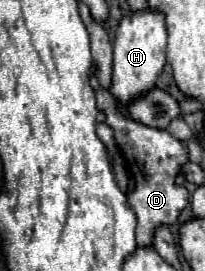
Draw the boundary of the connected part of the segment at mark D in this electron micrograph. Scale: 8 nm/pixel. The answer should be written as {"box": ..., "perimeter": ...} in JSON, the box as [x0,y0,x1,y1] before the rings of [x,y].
{"box":[91,76,189,246],"perimeter":[[[91,76],[91,86],[95,88],[97,96],[97,108],[105,112],[105,122],[115,130],[115,140],[121,148],[121,156],[125,158],[127,166],[133,168],[133,178],[137,182],[135,190],[129,194],[129,206],[133,208],[137,216],[137,244],[149,246],[153,240],[153,230],[161,224],[173,224],[181,210],[189,202],[189,192],[185,186],[175,186],[175,176],[179,172],[179,166],[187,162],[187,146],[185,142],[173,138],[165,130],[149,128],[137,120],[131,120],[123,114],[121,108],[117,108],[115,98],[109,94],[109,90],[101,88],[97,78]]]}

